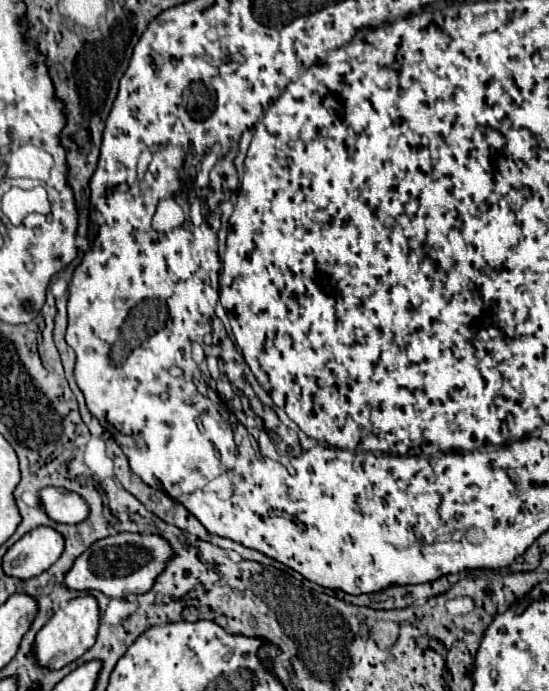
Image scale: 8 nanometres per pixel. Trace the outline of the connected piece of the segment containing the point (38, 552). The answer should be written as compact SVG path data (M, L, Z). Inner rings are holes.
M39 526L17 540L3 556L3 572L7 576L27 580L45 572L63 552L65 540L59 532Z

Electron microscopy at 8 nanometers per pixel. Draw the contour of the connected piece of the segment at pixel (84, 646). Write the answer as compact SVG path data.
M81 596L71 600L65 608L59 608L51 620L37 632L33 644L33 656L39 666L49 670L59 670L69 662L83 656L93 644L99 628L99 606L93 596Z

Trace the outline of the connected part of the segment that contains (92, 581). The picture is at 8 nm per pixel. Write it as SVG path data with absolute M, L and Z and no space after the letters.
M117 534L117 536L109 536L103 540L97 540L95 544L91 544L73 564L73 568L65 574L65 586L69 590L99 590L109 598L127 598L131 594L145 594L153 588L155 578L163 572L165 562L171 558L173 550L167 544L167 540L163 540L161 536L155 534Z

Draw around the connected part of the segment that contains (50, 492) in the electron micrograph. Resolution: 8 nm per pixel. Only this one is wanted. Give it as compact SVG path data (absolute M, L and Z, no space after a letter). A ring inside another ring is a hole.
M47 486L39 492L39 502L45 510L45 514L53 522L63 522L63 524L79 524L87 518L89 508L85 500L69 490L63 488L53 488Z

